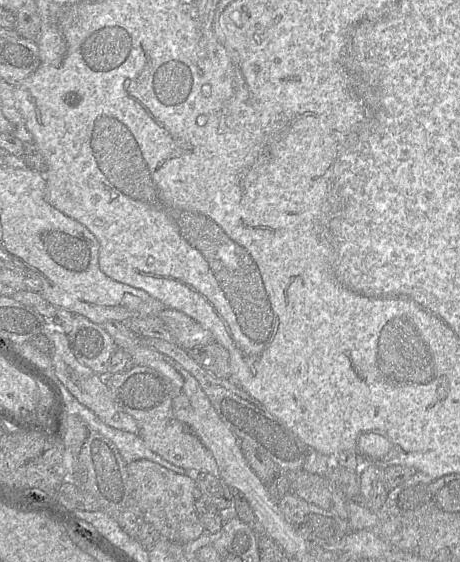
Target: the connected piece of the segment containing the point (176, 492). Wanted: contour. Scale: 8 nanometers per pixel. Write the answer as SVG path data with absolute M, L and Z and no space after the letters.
M147 459L133 461L127 468L133 484L133 498L137 502L139 512L143 520L151 523L162 538L185 545L201 536L204 527L195 509L195 480Z

